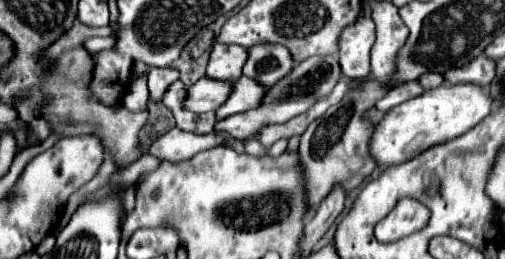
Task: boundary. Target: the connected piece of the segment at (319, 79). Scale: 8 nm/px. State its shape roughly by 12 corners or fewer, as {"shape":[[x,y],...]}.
{"shape":[[309,57],[265,91],[259,107],[215,129],[245,141],[331,95],[337,57]]}

